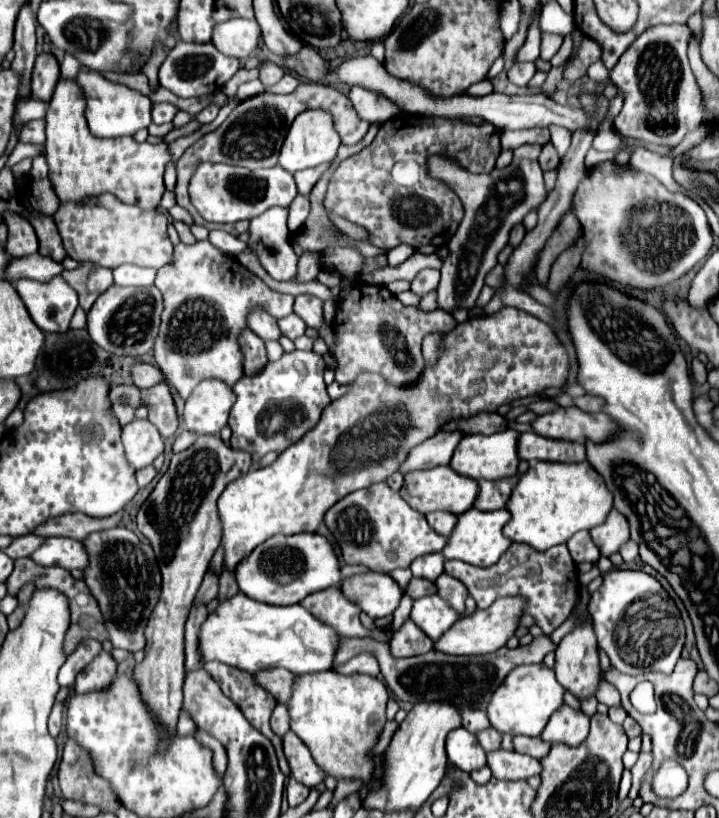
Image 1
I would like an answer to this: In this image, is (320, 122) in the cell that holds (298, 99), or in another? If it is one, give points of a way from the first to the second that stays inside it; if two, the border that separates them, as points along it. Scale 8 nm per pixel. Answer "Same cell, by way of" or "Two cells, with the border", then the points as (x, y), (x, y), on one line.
Two cells, with the border (284, 142), (294, 119), (300, 113), (307, 110), (323, 109), (332, 115), (333, 124), (338, 135), (341, 137), (341, 145)

